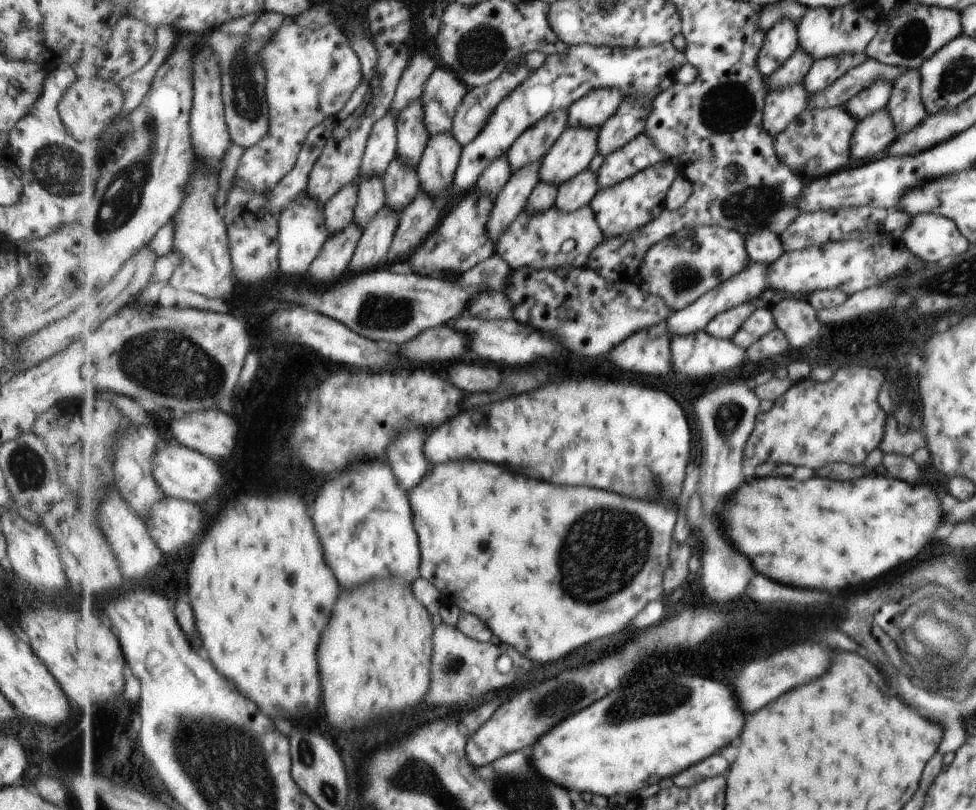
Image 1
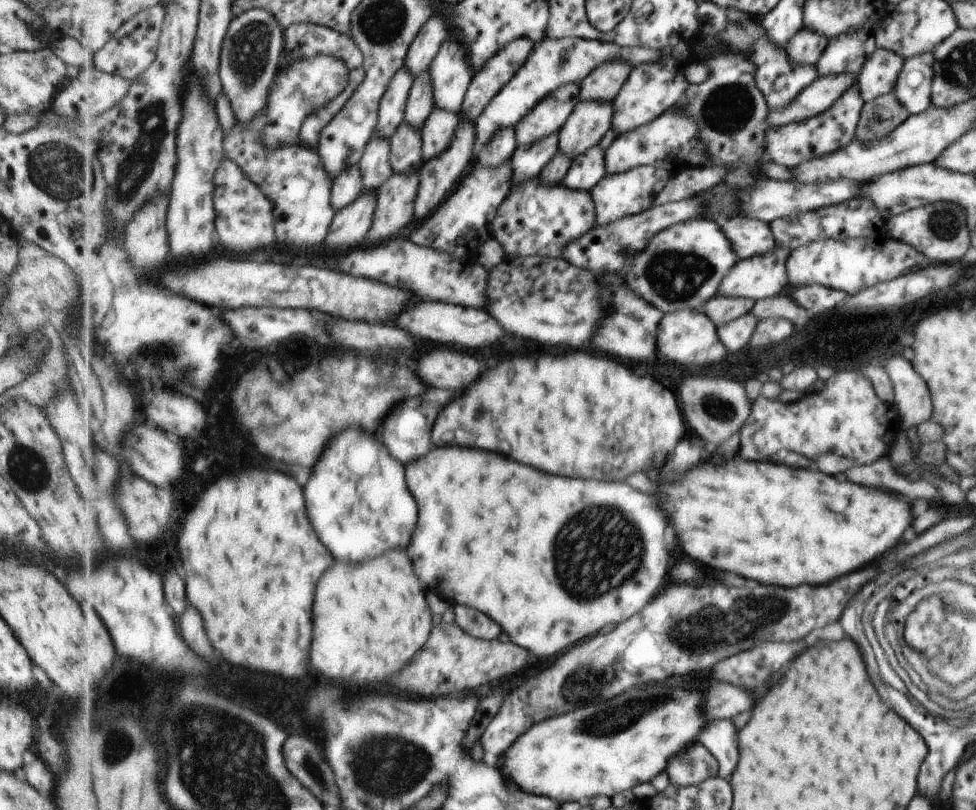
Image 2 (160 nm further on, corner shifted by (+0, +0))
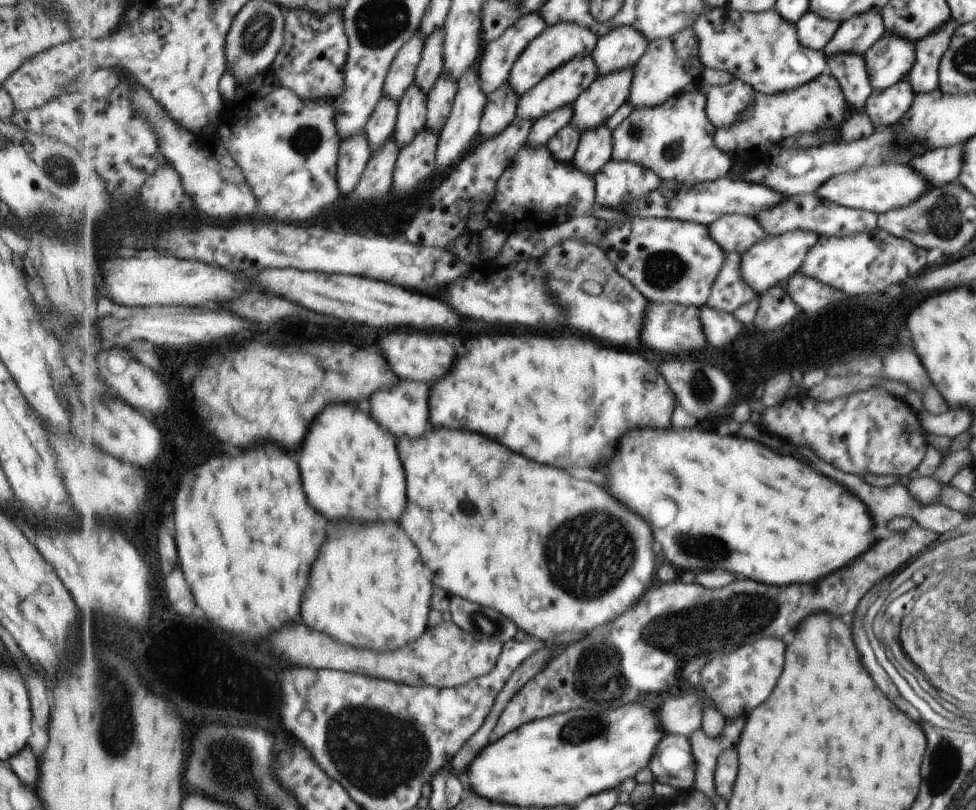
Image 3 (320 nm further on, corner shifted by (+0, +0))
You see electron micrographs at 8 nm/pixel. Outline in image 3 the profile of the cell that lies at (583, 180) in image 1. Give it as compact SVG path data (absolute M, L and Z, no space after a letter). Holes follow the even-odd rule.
M606 125L583 132L573 162L585 172L596 174L612 159L614 151L613 131Z

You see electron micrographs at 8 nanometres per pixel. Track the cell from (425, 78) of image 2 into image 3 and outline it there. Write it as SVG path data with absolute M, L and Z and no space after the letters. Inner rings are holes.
M437 29L426 40L422 59L416 72L417 83L427 94L433 88L438 76L444 72L445 66L445 29Z

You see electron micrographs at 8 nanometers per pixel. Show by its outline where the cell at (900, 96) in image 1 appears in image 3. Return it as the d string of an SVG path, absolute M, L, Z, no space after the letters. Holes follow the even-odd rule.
M950 18L914 42L914 59L905 79L915 93L928 93L938 88L938 66L958 26L958 22Z

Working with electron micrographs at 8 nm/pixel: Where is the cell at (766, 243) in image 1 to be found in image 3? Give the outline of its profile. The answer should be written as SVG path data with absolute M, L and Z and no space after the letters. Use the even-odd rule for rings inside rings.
M733 213L722 216L709 226L710 234L715 242L727 253L736 252L742 255L750 246L766 238L759 222L753 217Z

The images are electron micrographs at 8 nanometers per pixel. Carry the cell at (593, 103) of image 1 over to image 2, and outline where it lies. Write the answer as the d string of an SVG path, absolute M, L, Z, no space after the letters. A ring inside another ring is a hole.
M627 61L601 65L581 83L580 101L614 101L633 69L634 64Z

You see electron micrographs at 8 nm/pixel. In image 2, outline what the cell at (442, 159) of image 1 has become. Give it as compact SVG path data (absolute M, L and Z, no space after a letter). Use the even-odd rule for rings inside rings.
M434 107L422 128L424 140L422 155L425 162L447 150L456 133L459 121L460 116L455 111Z

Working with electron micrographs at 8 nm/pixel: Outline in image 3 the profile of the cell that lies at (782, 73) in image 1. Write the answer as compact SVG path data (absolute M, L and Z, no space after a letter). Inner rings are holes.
M810 10L805 11L795 22L798 41L808 49L822 50L831 40L839 22L817 16Z

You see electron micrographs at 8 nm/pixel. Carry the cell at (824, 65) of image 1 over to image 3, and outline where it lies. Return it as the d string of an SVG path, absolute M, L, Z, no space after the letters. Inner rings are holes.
M869 9L838 24L831 40L822 48L825 56L864 52L885 32L880 11Z

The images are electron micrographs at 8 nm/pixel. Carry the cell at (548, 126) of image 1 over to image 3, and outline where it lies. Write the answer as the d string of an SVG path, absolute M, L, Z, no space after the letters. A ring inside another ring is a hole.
M592 54L573 57L569 62L563 64L561 68L555 69L555 72L551 76L543 78L543 82L539 82L535 86L535 90L531 90L531 94L525 94L519 100L519 108L517 108L519 118L539 120L545 114L549 114L566 104L575 102L581 96L581 93L585 92L597 80L599 75L600 70Z

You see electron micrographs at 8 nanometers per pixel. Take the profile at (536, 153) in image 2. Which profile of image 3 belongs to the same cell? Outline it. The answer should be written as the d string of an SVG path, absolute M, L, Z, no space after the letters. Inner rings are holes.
M574 102L566 104L553 112L550 112L541 118L535 126L533 126L533 132L529 136L529 144L533 146L547 146L549 140L563 128L569 121L575 116Z

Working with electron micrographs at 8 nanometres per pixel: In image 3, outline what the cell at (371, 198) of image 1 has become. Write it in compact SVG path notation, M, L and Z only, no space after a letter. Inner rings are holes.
M383 95L379 100L373 116L367 123L365 132L368 134L370 147L372 148L372 154L380 147L384 142L390 140L395 133L395 127L398 121L398 108L400 102L393 97Z

